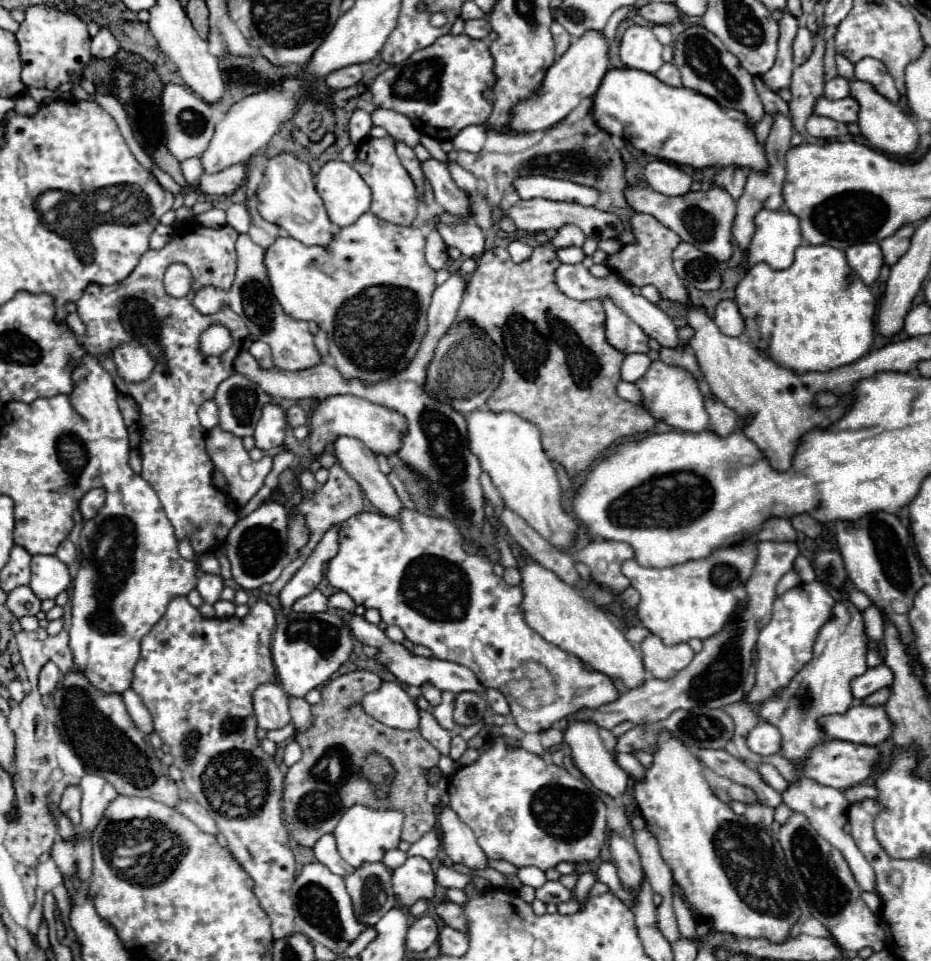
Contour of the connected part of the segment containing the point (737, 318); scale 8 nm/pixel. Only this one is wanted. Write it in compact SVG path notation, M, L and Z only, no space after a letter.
M721 300L713 312L713 318L723 334L727 334L727 336L743 334L743 318L733 300Z

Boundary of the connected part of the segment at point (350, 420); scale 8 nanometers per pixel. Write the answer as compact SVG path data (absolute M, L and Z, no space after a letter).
M331 396L321 400L311 416L311 434L309 434L309 448L313 454L313 460L317 460L325 448L327 442L339 438L339 436L353 436L359 438L369 450L373 450L375 454L383 454L383 456L391 456L395 452L399 452L401 448L401 440L407 434L407 420L403 414L381 406L381 404L373 404L369 400L357 398L357 396Z

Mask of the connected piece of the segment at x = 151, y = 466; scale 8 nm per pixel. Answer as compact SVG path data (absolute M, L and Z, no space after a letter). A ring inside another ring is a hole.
M197 224L197 226L175 230L171 236L173 238L167 242L165 248L147 250L141 256L137 268L133 270L133 274L129 278L125 278L123 282L117 282L113 286L91 284L91 286L87 286L87 290L83 292L83 296L75 304L77 304L77 314L79 314L81 322L85 324L85 336L83 336L85 350L91 356L103 356L101 366L111 374L117 390L125 396L135 398L135 402L141 406L139 428L145 428L145 430L141 430L141 460L143 460L141 476L145 480L149 480L149 484L153 484L153 488L155 488L155 492L157 492L157 496L159 496L159 500L161 500L161 504L167 512L167 518L175 526L177 538L189 538L195 554L205 554L205 552L213 552L219 544L223 544L231 526L239 518L239 514L237 514L239 506L227 492L217 490L211 482L213 462L211 462L211 458L207 458L207 450L205 450L205 442L203 442L205 430L199 426L197 410L205 400L213 398L219 382L223 382L225 378L235 374L233 360L239 354L243 340L249 336L249 330L233 310L223 308L217 314L205 316L205 314L197 312L195 306L191 304L193 294L199 288L211 284L211 286L227 290L227 286L231 286L231 282L235 280L235 238L237 238L237 232L231 226L205 228L205 226ZM175 262L185 264L193 274L191 292L183 298L173 298L163 290L163 274ZM211 324L223 324L233 334L233 346L219 358L209 358L209 356L203 356L199 352L199 336ZM129 340L143 342L143 346L147 346L151 350L151 356L157 360L157 366L155 366L155 370L153 370L153 374L147 382L141 382L141 384L123 382L123 378L119 378L119 374L115 370L111 350L115 346L119 346L121 342L129 342Z

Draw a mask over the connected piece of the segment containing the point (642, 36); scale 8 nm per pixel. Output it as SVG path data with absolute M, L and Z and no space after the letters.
M629 26L621 38L621 60L627 68L655 74L663 66L663 46L649 26Z

